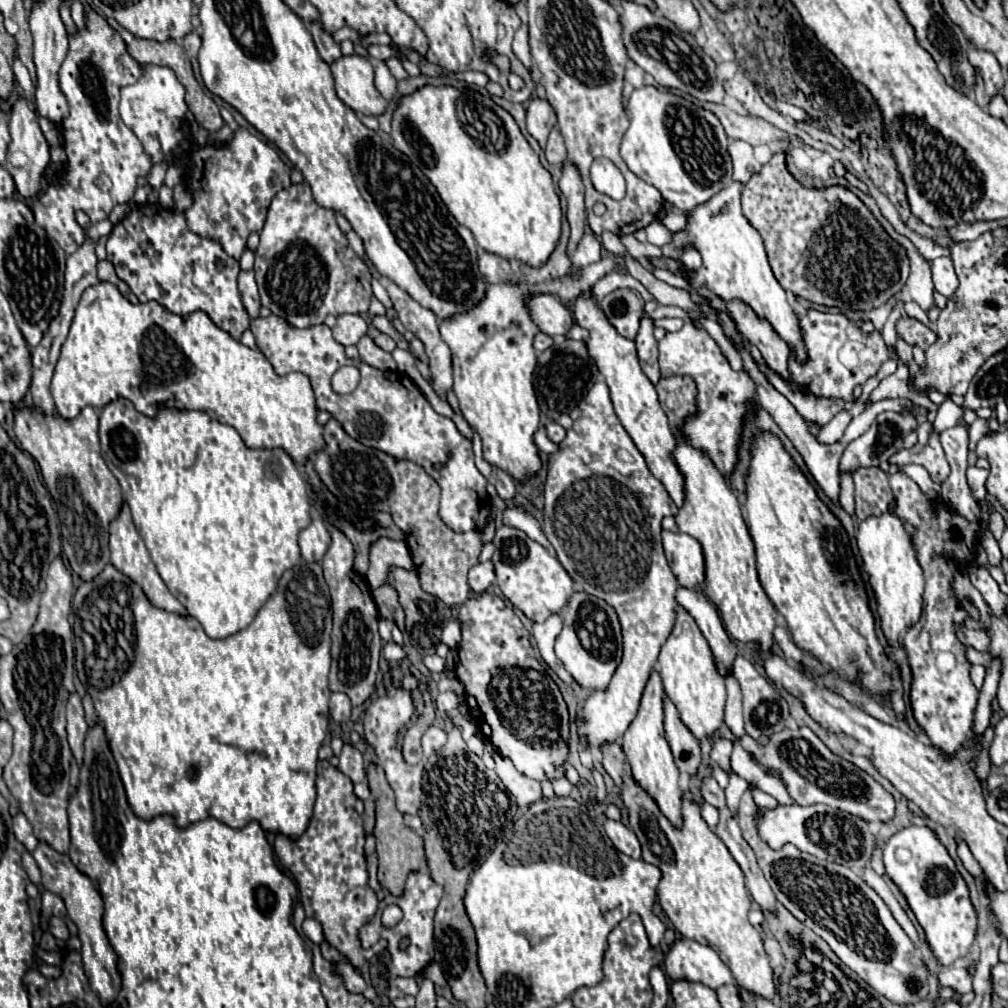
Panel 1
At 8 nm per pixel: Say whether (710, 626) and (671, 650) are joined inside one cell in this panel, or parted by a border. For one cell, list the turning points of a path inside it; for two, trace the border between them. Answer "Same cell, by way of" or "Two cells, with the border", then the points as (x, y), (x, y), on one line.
Two cells, with the border (679, 604), (692, 615), (694, 621), (698, 624), (702, 635), (708, 641), (718, 673), (725, 678)

